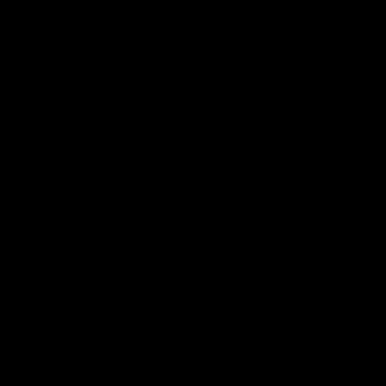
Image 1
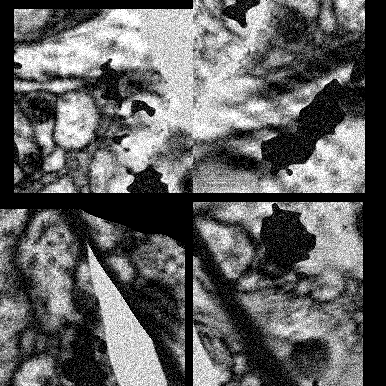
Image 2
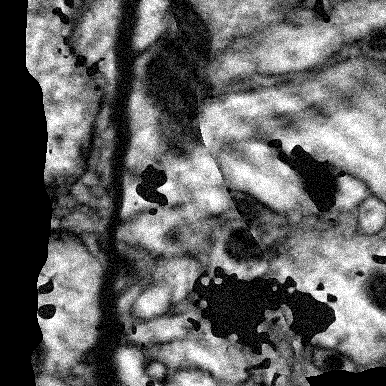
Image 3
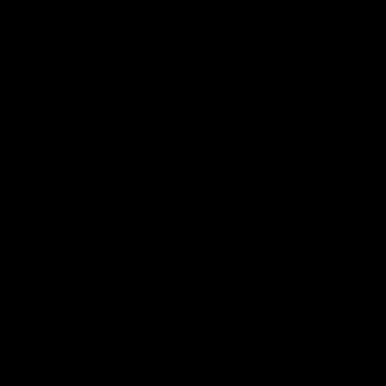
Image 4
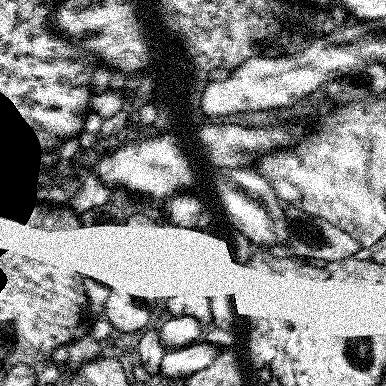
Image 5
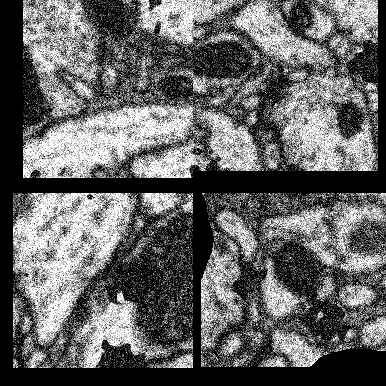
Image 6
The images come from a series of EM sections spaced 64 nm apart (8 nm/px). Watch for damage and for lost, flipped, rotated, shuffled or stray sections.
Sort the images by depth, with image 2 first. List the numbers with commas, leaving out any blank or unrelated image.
2, 5, 3, 6

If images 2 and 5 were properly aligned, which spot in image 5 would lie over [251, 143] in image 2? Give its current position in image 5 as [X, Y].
[261, 121]

